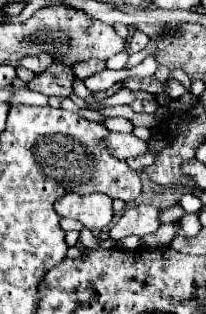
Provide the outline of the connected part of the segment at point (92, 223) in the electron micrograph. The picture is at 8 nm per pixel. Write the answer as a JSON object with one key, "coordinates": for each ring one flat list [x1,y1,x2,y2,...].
{"coordinates":[[70,192,54,202,54,208,60,216,80,220,88,230,106,228,112,222,112,198,100,192,92,194,76,194]]}

